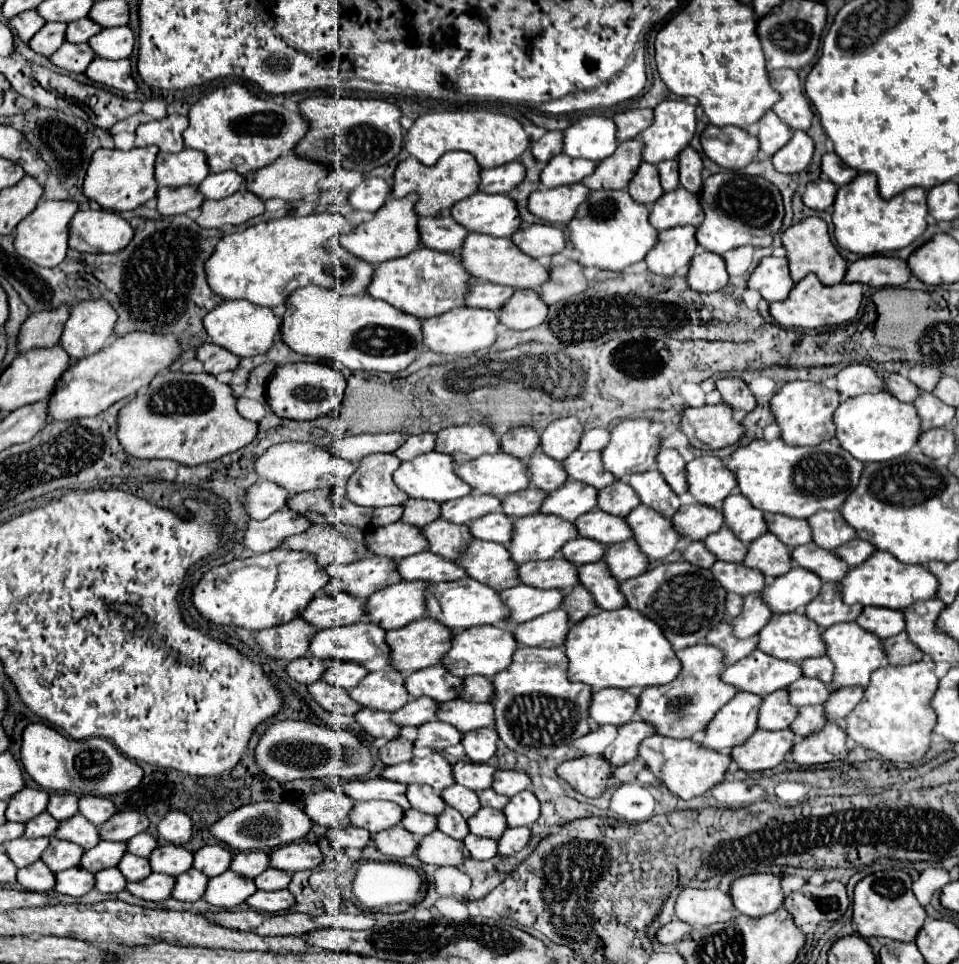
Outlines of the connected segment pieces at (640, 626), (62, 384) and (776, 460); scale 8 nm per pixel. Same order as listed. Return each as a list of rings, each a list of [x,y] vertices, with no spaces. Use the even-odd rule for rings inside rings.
[[[622,607],[618,611],[600,611],[598,615],[590,615],[580,623],[574,623],[568,637],[566,637],[566,655],[568,655],[568,679],[592,685],[596,689],[602,687],[620,687],[630,689],[633,687],[645,688],[654,685],[666,685],[676,675],[680,675],[680,659],[676,657],[668,639],[652,619],[640,615],[640,611],[632,611],[630,607]]]
[[[134,331],[124,337],[118,337],[116,341],[112,341],[112,345],[76,361],[64,371],[48,403],[48,415],[54,421],[96,417],[116,401],[136,395],[140,389],[148,387],[152,377],[164,367],[170,367],[178,353],[180,349],[174,335],[150,335]]]
[[[774,439],[752,441],[750,445],[738,447],[728,461],[728,469],[736,473],[740,493],[760,511],[778,511],[782,515],[808,519],[822,509],[840,511],[844,499],[848,499],[860,483],[864,463],[852,459],[834,439],[816,447],[792,447],[782,439]]]

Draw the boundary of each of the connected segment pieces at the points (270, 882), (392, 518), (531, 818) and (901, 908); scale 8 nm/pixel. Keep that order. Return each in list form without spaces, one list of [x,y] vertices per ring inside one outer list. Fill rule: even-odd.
[[[270,867],[262,875],[258,875],[254,881],[256,881],[256,887],[262,889],[262,891],[280,891],[280,889],[288,887],[290,879],[292,879],[290,873]]]
[[[380,507],[374,509],[374,517],[372,517],[372,525],[376,527],[384,527],[390,523],[396,523],[402,519],[402,507]]]
[[[526,789],[510,799],[510,803],[504,807],[504,815],[508,827],[530,827],[540,817],[540,801],[530,789]]]
[[[884,869],[878,873],[870,873],[854,887],[852,923],[856,925],[858,935],[864,939],[886,937],[898,941],[914,941],[924,919],[926,911],[912,893],[912,879],[902,869]]]

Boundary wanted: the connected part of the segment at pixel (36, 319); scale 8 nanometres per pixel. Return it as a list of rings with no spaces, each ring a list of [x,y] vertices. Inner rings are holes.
[[[64,305],[54,311],[32,313],[20,327],[18,353],[40,347],[54,347],[62,335],[66,319],[68,319],[68,307]]]

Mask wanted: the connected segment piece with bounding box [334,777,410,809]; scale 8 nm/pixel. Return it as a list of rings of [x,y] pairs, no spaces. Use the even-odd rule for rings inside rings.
[[[384,777],[378,779],[354,779],[348,783],[342,783],[340,779],[334,779],[334,789],[346,793],[354,801],[372,801],[372,799],[386,799],[394,801],[404,809],[410,809],[410,803],[406,799],[406,785],[388,781]]]

